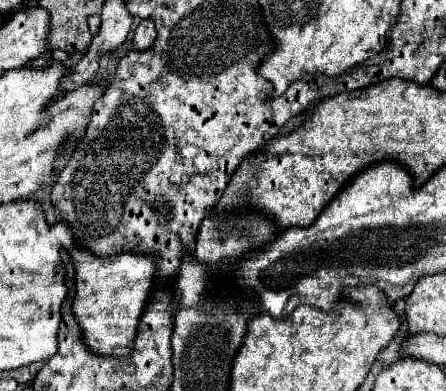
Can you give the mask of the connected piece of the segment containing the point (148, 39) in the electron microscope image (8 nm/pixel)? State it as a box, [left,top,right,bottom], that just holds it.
[133,19,157,51]

